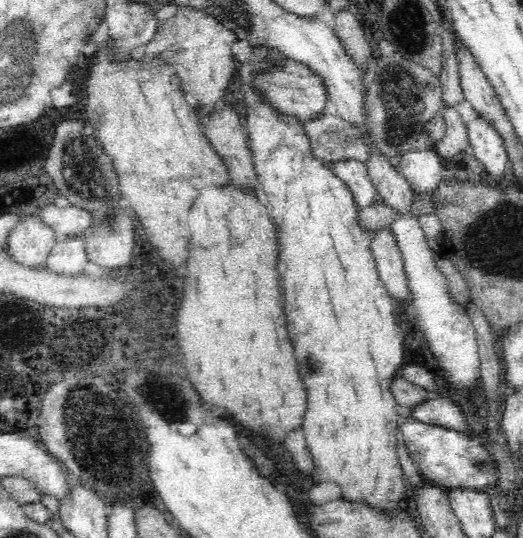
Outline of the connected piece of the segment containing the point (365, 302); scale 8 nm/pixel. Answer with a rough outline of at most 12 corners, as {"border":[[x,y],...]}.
{"border":[[254,81],[316,484],[399,507],[410,321],[350,185]]}

